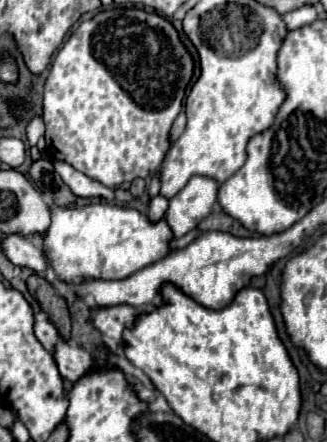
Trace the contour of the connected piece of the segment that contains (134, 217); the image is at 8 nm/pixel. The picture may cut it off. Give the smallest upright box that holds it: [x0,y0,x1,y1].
[41,203,173,283]

